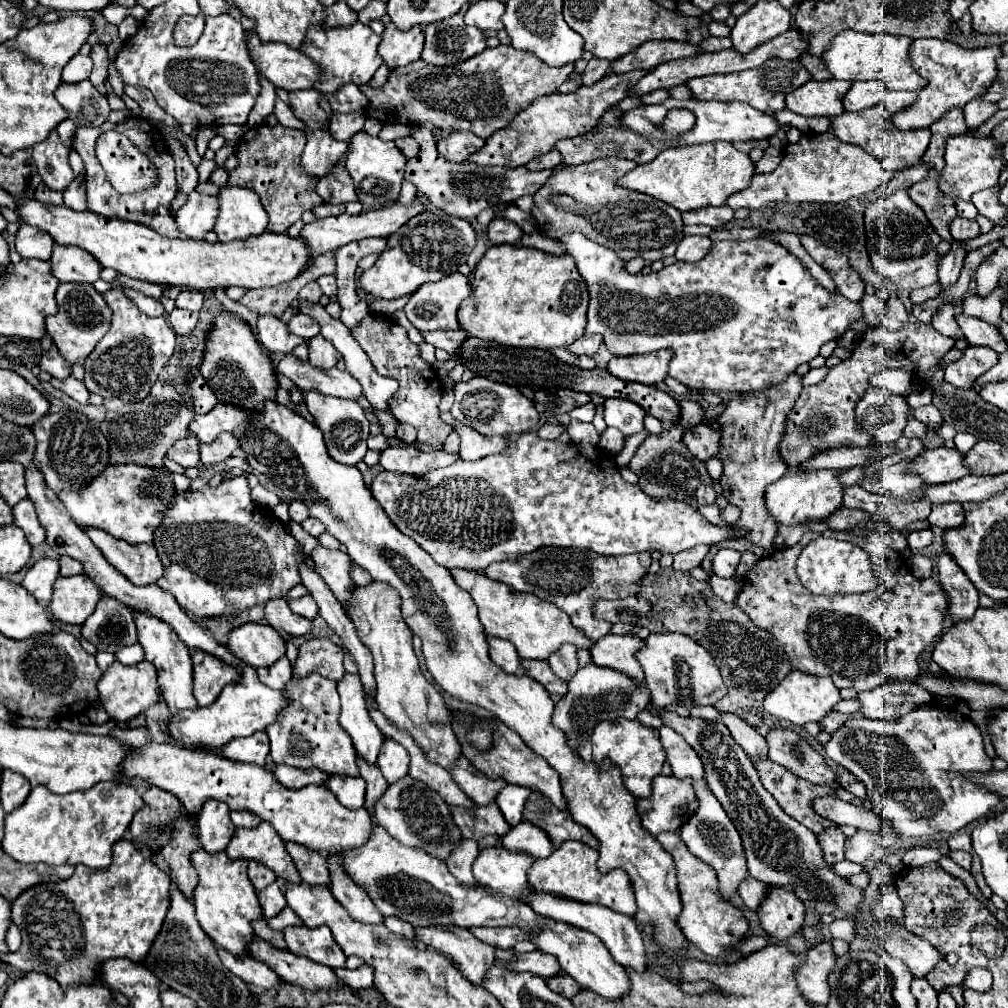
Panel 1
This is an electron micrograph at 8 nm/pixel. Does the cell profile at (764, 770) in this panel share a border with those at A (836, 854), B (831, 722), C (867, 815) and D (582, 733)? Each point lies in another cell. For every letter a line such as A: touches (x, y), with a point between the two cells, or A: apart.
A: touches (823, 828)
B: apart
C: touches (816, 811)
D: apart

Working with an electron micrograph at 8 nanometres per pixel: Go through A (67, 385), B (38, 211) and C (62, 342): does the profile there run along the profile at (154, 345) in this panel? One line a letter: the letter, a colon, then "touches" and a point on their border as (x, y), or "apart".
A: touches (86, 387)
B: touches (111, 268)
C: touches (106, 331)

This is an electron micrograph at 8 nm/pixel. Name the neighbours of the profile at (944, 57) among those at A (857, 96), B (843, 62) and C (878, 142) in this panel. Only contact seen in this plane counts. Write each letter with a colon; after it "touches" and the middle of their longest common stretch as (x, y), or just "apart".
A: apart
B: touches (915, 69)
C: touches (904, 109)

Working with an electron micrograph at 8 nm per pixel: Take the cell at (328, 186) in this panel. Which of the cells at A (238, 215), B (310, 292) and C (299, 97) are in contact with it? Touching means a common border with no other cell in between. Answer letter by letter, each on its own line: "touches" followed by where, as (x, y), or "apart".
A: apart
B: apart
C: touches (332, 167)

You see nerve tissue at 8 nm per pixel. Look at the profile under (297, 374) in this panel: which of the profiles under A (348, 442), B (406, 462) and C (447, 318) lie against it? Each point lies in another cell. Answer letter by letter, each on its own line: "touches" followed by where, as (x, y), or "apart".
A: touches (329, 395)
B: apart
C: apart

